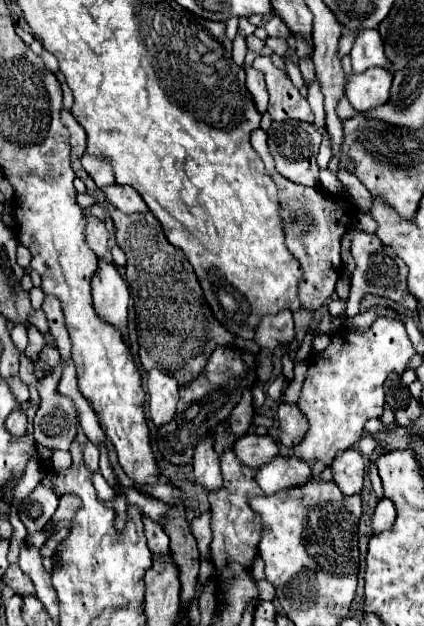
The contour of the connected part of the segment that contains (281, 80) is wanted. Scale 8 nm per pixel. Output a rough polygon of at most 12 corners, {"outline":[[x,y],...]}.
{"outline":[[266,55],[254,65],[266,77],[272,121],[314,121],[288,73]]}

